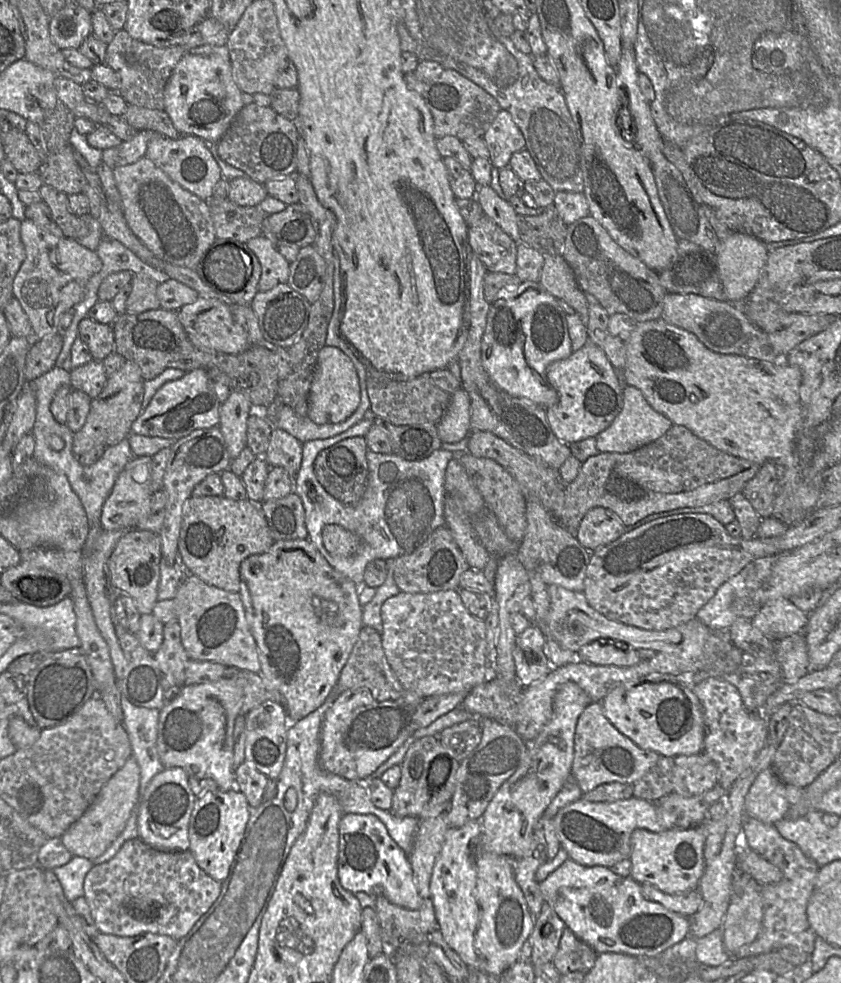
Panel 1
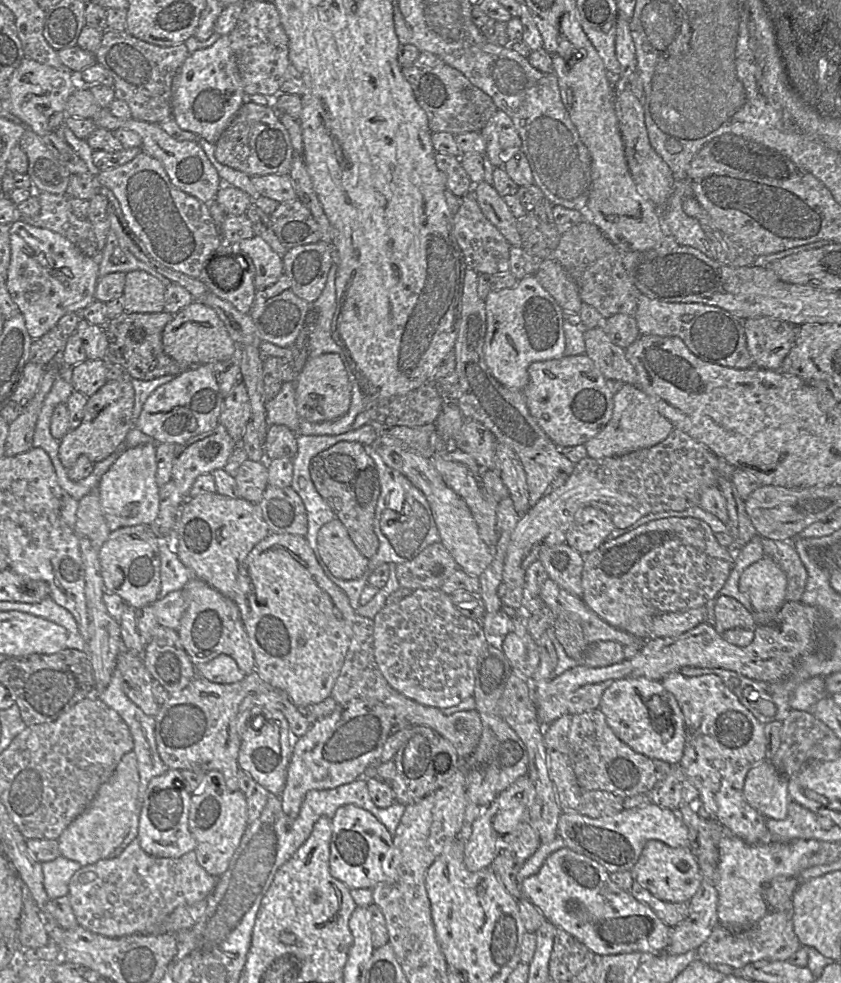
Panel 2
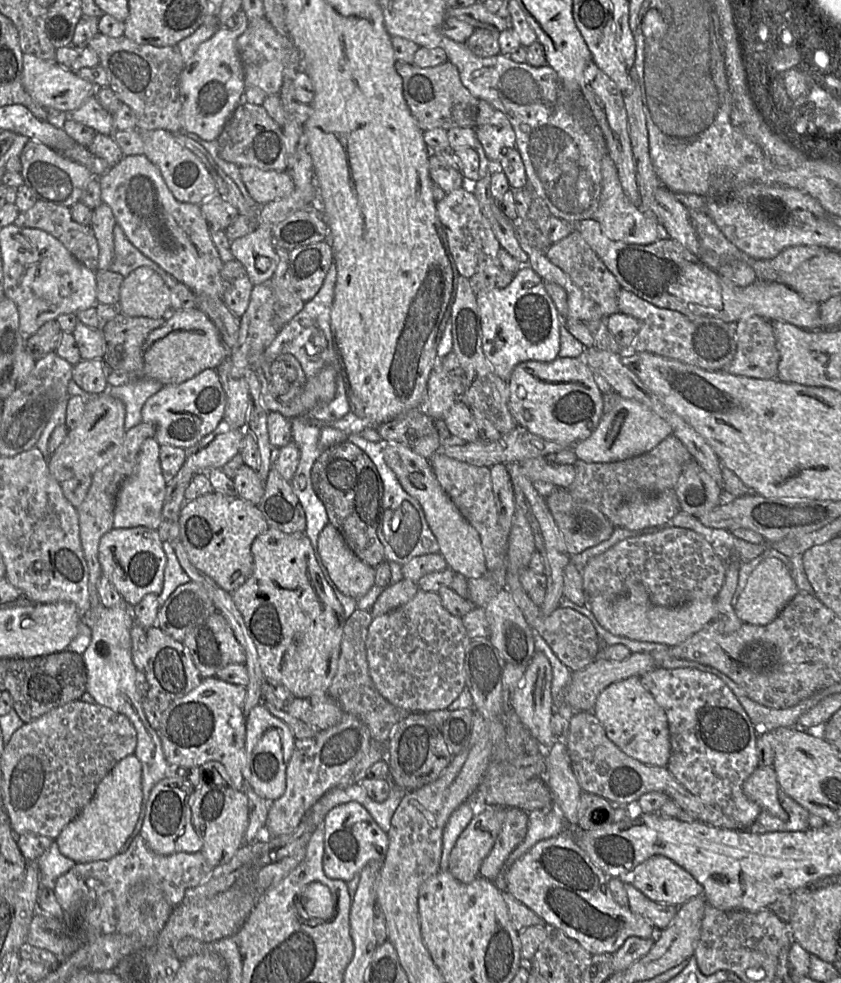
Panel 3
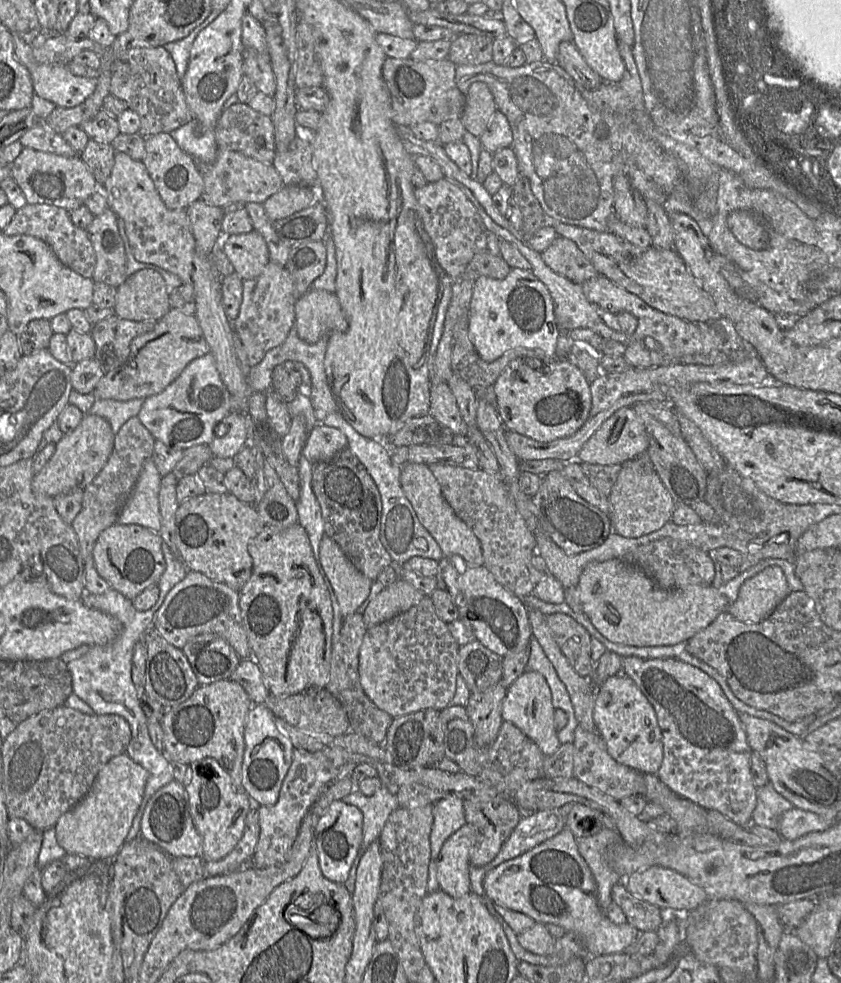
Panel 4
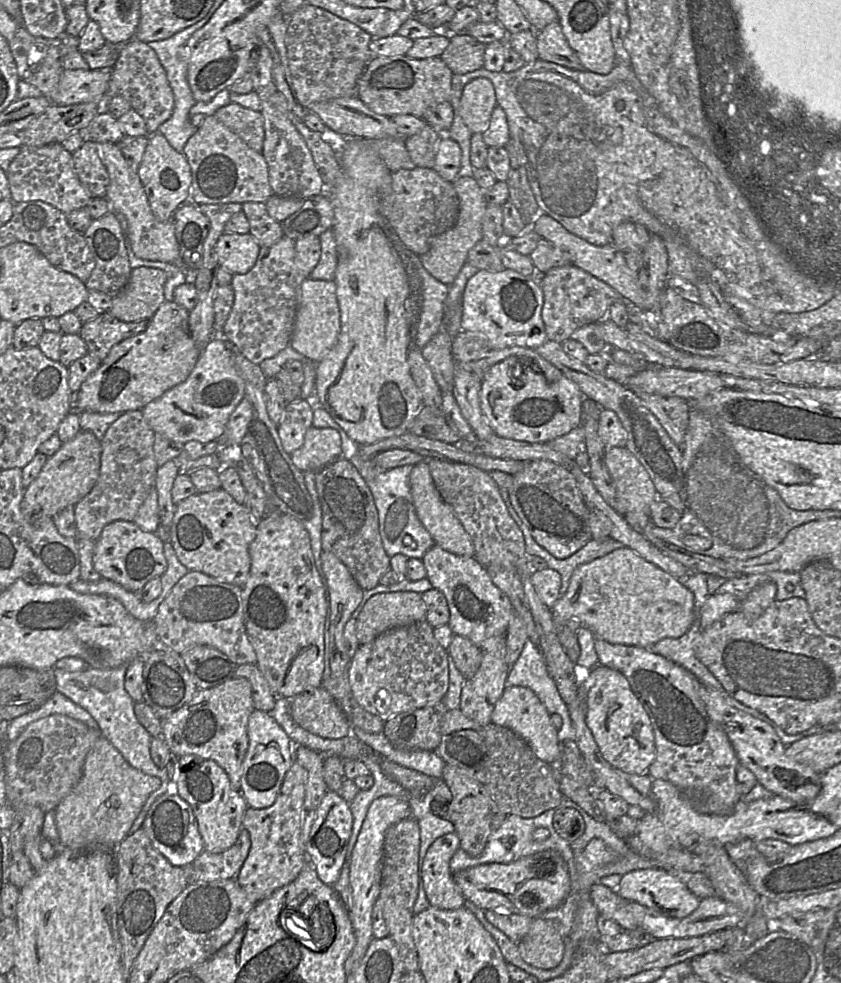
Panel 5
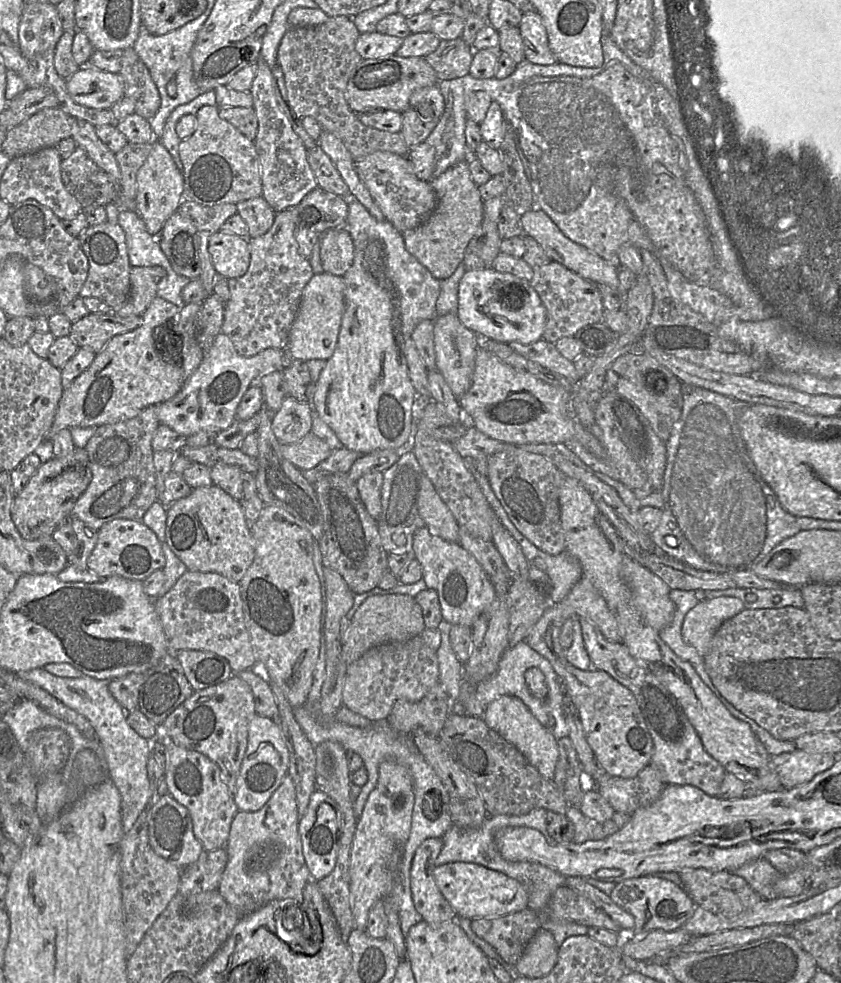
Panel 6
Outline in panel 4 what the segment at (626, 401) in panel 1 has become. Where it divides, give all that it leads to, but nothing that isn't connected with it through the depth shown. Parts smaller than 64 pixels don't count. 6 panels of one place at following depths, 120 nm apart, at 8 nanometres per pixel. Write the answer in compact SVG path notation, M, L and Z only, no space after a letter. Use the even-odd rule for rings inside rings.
M625 406L616 410L602 423L598 430L582 446L576 460L580 463L599 465L622 464L645 453L648 446L649 436L643 421L636 414L633 407Z

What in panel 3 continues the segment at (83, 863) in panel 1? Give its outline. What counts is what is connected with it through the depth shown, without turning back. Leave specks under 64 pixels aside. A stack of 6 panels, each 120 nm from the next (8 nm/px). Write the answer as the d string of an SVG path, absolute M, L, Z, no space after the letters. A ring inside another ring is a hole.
M53 840L37 863L40 885L53 890L57 879L68 872L76 862L61 854L56 841Z

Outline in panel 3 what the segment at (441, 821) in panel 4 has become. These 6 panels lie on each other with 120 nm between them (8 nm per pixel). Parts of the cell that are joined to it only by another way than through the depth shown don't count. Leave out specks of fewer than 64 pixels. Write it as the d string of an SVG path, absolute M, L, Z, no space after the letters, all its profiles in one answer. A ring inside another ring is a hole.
M472 799L462 803L450 815L442 835L442 855L439 865L440 870L447 870L448 859L452 848L454 847L458 837L468 826L474 815L478 811L478 807L472 803Z

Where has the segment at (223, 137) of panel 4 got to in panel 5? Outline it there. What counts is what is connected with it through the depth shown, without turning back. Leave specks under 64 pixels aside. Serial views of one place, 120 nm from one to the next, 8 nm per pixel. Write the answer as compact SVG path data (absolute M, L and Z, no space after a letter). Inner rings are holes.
M231 102L219 108L214 115L251 149L261 153L264 142L264 120L260 111Z

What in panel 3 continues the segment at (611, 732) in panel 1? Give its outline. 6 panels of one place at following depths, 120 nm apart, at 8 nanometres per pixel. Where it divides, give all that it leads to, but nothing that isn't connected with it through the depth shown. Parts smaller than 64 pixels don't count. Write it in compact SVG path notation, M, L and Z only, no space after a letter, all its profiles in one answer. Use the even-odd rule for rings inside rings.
M591 711L575 712L572 716L566 745L572 770L583 792L601 796L619 807L634 807L641 796L661 792L674 801L682 811L695 821L714 827L737 830L738 824L719 808L703 803L697 796L679 783L666 767L644 764L621 751L606 735L606 732Z

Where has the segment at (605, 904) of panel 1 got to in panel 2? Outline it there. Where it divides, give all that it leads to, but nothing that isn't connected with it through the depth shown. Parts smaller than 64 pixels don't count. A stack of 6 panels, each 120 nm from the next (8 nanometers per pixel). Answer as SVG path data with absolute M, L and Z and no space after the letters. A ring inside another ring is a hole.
M566 846L551 853L536 874L522 880L520 889L523 897L529 900L547 921L575 937L596 956L630 952L657 954L664 952L670 942L671 927L650 907L615 884L610 879L610 873L602 865Z

